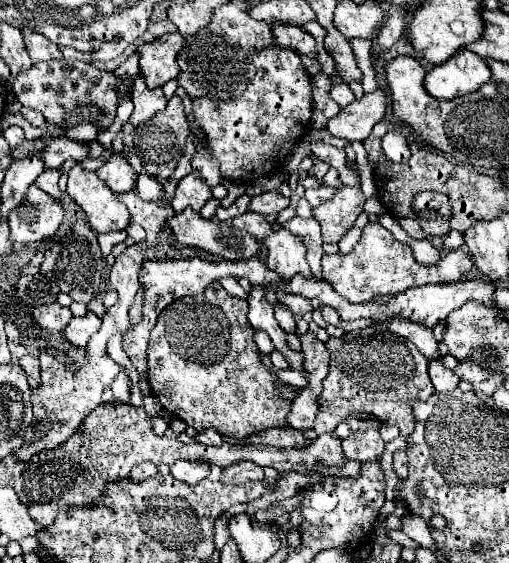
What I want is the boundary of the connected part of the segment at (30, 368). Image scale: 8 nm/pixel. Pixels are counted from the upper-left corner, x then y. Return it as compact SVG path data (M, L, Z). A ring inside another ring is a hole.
M23 357L23 359L19 359L19 365L27 373L29 385L31 387L39 385L39 359L35 359L35 357Z

